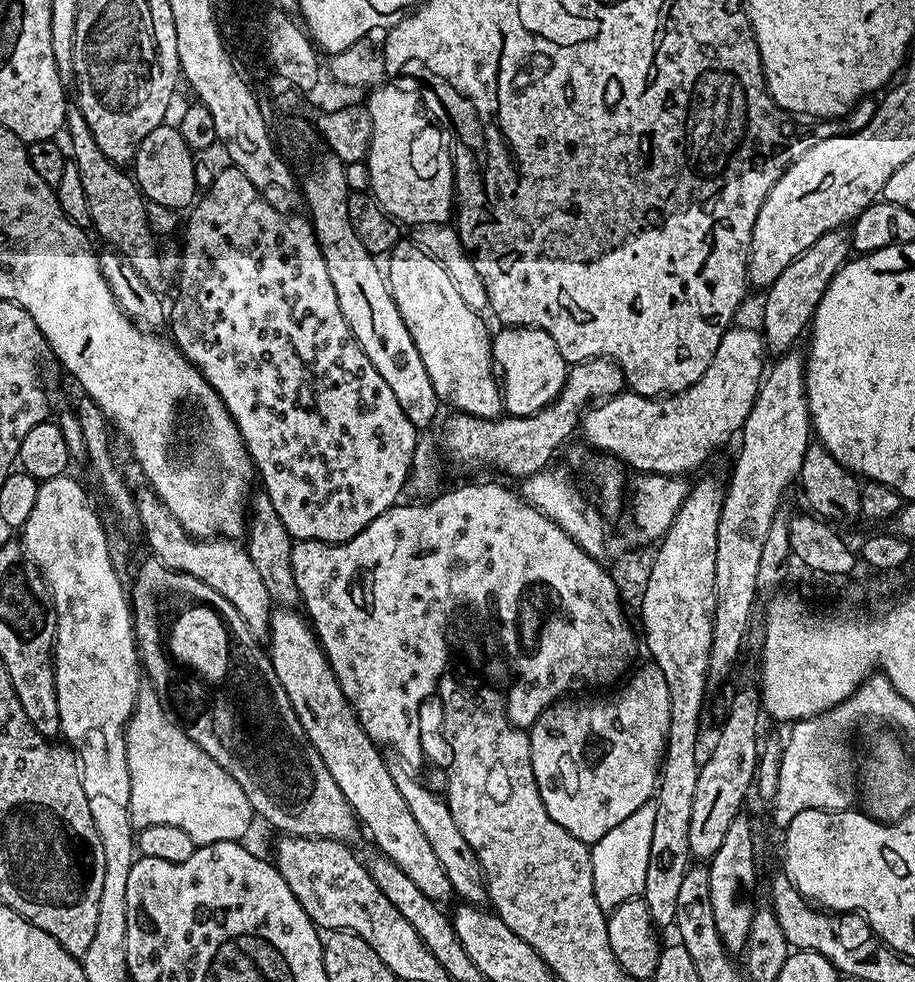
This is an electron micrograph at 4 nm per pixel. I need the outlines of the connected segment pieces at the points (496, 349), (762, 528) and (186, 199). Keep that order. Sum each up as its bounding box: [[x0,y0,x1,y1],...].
[[492,326,570,416],[708,350,813,686],[134,122,198,210]]

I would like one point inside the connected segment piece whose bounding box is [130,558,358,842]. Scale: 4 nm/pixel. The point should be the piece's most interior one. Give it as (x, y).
(211, 671)

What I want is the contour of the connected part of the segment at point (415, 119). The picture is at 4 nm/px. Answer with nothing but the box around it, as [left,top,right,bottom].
[366,82,454,226]

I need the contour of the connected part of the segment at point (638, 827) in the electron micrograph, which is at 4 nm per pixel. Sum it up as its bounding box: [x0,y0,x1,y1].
[591,803,655,910]

